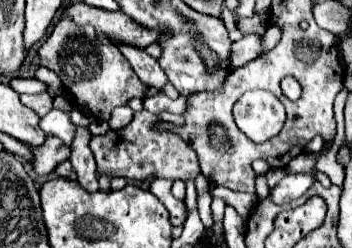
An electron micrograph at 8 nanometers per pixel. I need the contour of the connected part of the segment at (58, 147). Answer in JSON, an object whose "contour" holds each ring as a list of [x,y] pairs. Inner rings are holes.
{"contour":[[[46,134],[46,140],[44,140],[44,144],[40,144],[40,148],[30,146],[30,144],[24,144],[24,146],[32,152],[32,158],[26,160],[26,164],[38,176],[50,174],[56,168],[58,162],[62,162],[62,160],[66,160],[70,156],[70,148],[66,148],[62,144],[62,140],[52,136],[52,134]]]}

